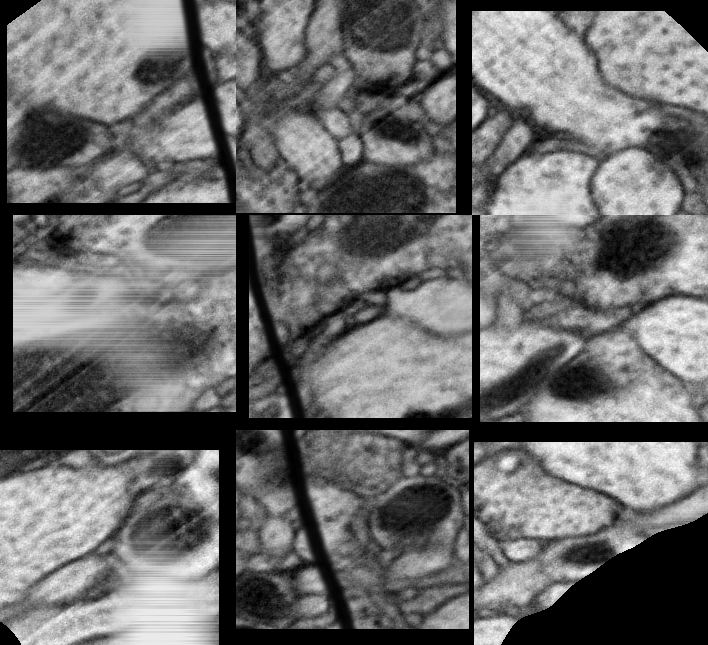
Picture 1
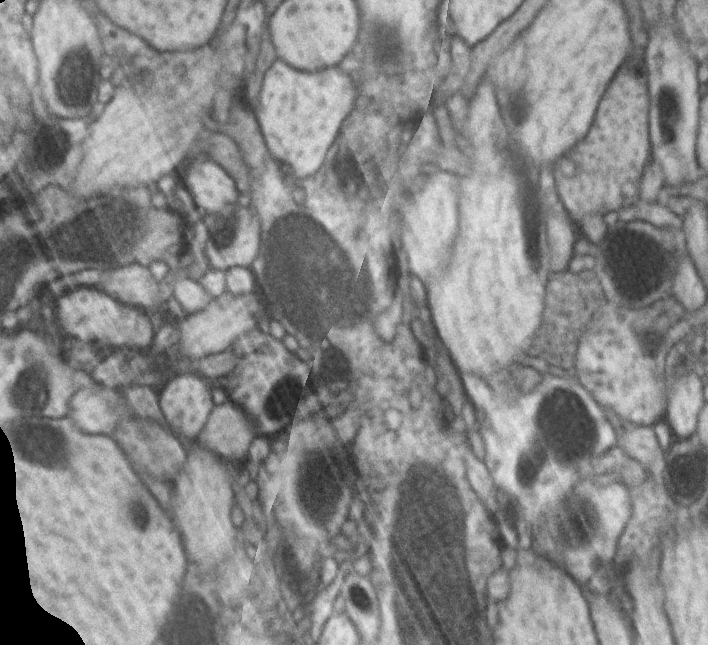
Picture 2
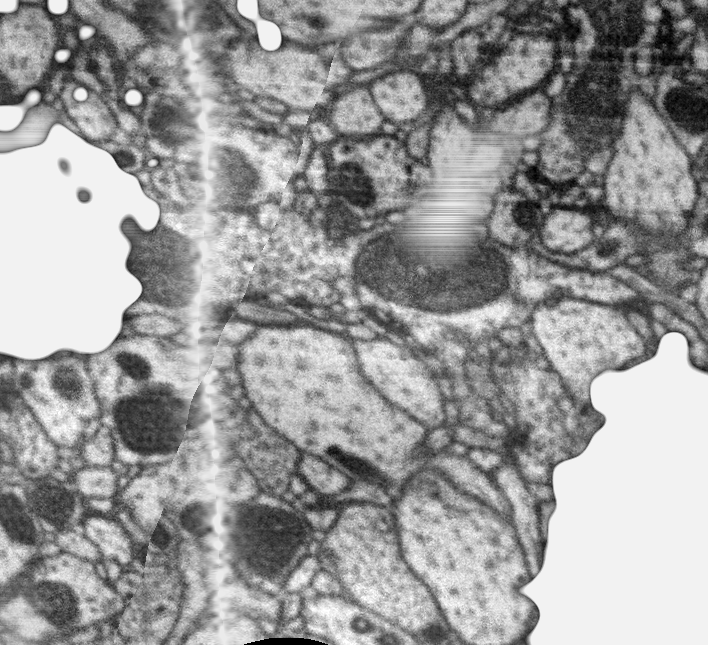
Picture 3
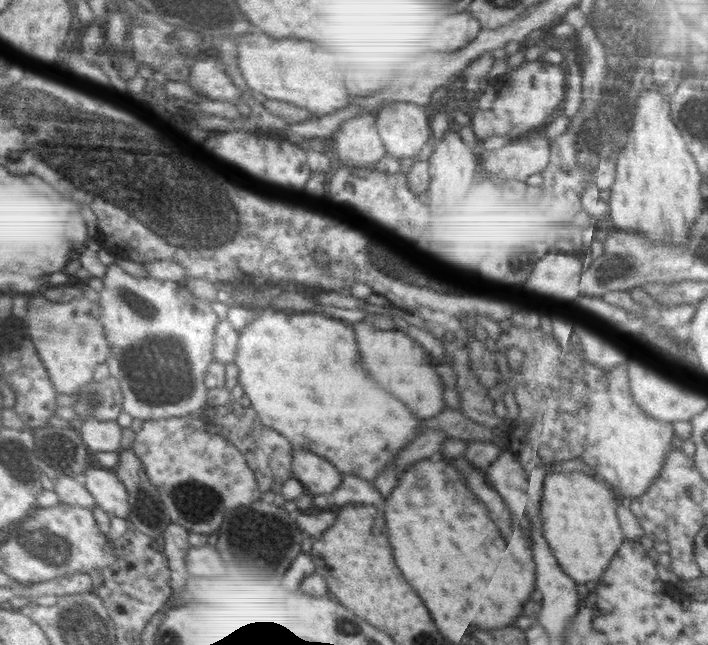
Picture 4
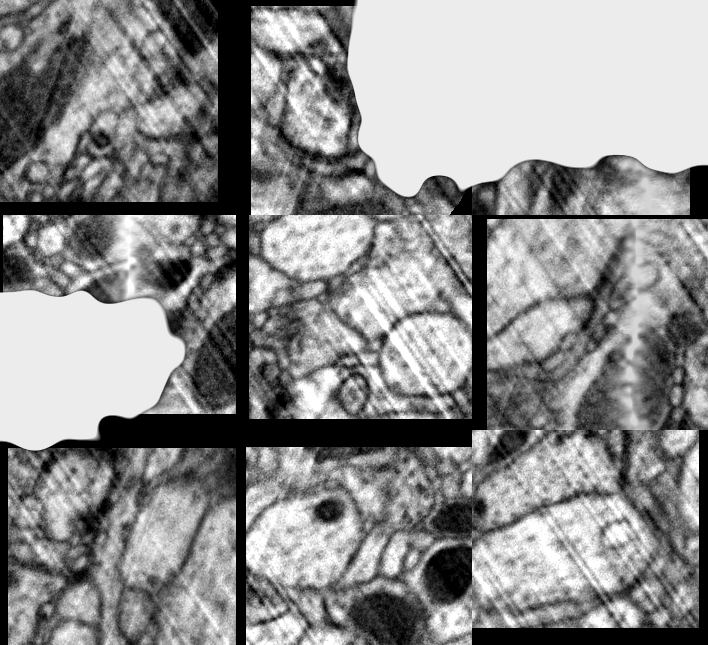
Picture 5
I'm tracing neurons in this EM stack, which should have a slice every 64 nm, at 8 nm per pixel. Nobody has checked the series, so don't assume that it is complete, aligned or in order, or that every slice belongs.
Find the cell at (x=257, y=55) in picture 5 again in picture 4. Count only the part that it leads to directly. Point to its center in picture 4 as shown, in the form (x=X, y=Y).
(x=520, y=160)

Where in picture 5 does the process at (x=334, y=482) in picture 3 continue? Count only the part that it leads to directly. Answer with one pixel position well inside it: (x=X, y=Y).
(x=677, y=437)

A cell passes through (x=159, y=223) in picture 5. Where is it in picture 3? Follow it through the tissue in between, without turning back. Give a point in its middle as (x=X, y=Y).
(x=62, y=393)

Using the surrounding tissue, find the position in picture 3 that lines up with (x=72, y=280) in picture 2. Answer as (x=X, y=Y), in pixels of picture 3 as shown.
(x=564, y=63)

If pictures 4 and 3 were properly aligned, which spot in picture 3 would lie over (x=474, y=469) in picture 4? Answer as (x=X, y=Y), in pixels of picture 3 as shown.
(x=472, y=470)

